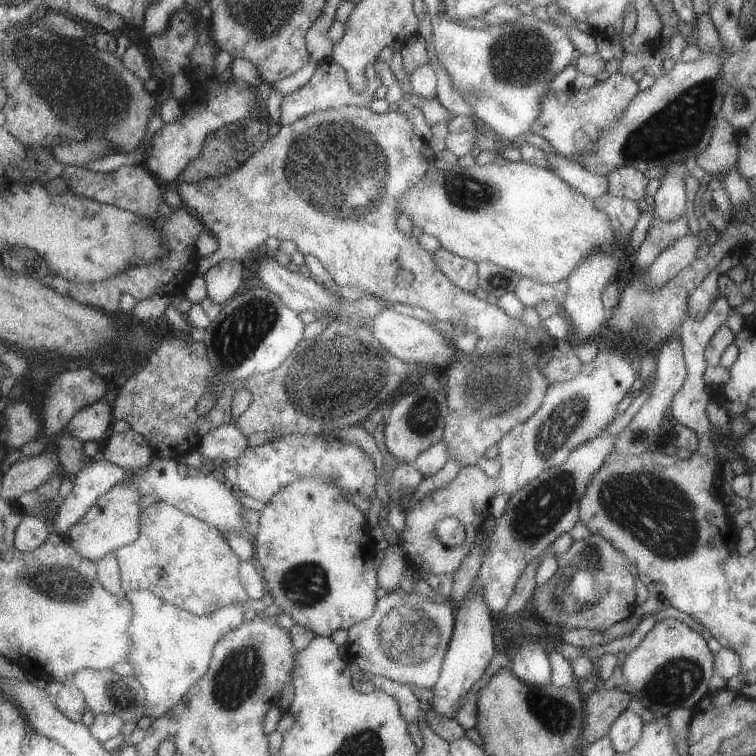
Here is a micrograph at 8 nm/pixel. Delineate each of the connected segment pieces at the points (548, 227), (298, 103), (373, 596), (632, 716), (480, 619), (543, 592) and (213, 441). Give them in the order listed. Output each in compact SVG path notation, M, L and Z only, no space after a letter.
M506 160L504 164L492 162L492 164L474 164L473 166L467 167L458 165L454 166L454 168L450 168L450 170L437 170L435 180L428 182L427 176L422 176L422 180L418 180L418 183L414 184L414 187L410 188L410 191L402 196L401 201L401 213L406 214L406 216L410 218L412 225L420 228L422 233L437 238L441 244L441 248L444 248L444 250L466 260L472 260L476 264L482 261L492 262L493 264L520 274L521 277L533 279L535 282L540 282L541 284L567 280L568 276L574 272L574 268L578 268L578 262L582 262L592 250L602 248L604 252L608 252L608 248L614 246L614 244L612 244L612 242L614 242L614 232L612 232L612 228L610 228L610 222L608 222L606 214L604 214L604 212L598 212L598 210L594 210L594 208L596 208L596 206L594 206L592 199L583 196L580 192L571 188L550 169L527 164L523 161L512 162L511 160Z
M332 56L321 62L316 75L294 94L286 96L282 104L281 124L292 125L320 111L330 111L340 107L370 107L374 100L374 94L382 86L382 78L376 72L376 65L373 64L368 68L368 88L366 92L357 92L353 89L353 84L349 80L349 73L342 64L332 60Z
M305 478L296 480L294 484L290 484L289 487L278 492L278 495L274 496L274 499L261 512L261 525L259 526L255 543L256 557L254 562L262 569L264 578L266 578L266 586L272 592L275 603L280 606L283 612L292 616L295 624L300 624L300 626L312 630L318 637L334 637L338 630L350 630L356 624L370 619L370 616L377 612L378 600L380 600L380 596L383 593L380 589L380 582L378 582L378 570L374 566L375 558L369 552L371 539L368 526L368 512L365 514L356 504L348 502L348 495L344 488L338 488L338 484L330 484L330 482L324 482L324 480L318 480L318 478Z
M626 708L626 711L614 720L608 730L607 736L610 738L615 753L626 753L634 748L642 736L643 729L644 722L640 714Z
M468 592L462 604L456 607L456 620L448 651L443 658L438 681L431 689L433 692L431 710L444 719L455 718L465 697L473 690L474 684L481 680L497 653L492 628L495 618L490 608L482 602L478 592Z
M592 534L584 540L576 540L563 554L557 556L558 571L542 586L533 591L532 608L534 612L546 620L548 625L554 625L557 629L586 628L588 630L603 631L610 629L631 617L636 609L637 593L636 580L630 573L630 558L624 556L610 540L602 536Z
M226 424L209 433L198 452L208 466L221 461L240 460L248 452L248 436L237 424Z

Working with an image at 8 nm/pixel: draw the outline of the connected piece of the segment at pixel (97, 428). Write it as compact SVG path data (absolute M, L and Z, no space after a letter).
M98 400L97 404L90 404L90 407L82 408L74 416L65 432L80 438L84 442L94 441L98 444L106 440L112 424L114 424L115 406L105 400Z

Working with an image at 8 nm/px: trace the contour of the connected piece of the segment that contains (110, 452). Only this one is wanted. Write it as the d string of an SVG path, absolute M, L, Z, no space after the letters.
M131 429L129 432L110 436L107 444L101 447L100 457L117 466L128 468L134 474L154 461L155 456L151 453L152 447L136 430Z

